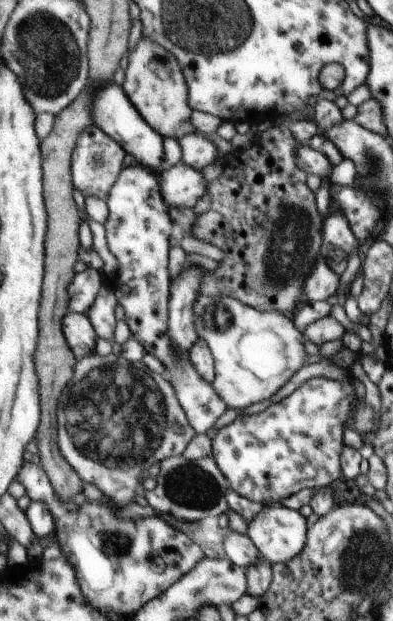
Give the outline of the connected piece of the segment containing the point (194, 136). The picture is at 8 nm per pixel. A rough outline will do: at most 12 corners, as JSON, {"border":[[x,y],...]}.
{"border":[[194,131],[178,143],[182,160],[197,170],[218,158],[218,147]]}

